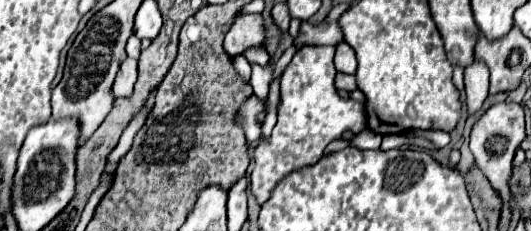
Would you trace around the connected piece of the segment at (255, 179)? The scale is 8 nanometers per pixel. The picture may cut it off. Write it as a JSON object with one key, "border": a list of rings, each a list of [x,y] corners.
{"border":[[[306,45],[298,49],[282,73],[282,91],[278,105],[278,123],[270,137],[260,137],[254,147],[254,169],[250,173],[250,189],[256,203],[264,203],[270,197],[274,185],[294,169],[312,165],[320,159],[326,145],[340,139],[344,131],[352,129],[360,133],[364,127],[364,109],[358,101],[348,101],[338,95],[334,87],[336,77],[334,47]]]}

